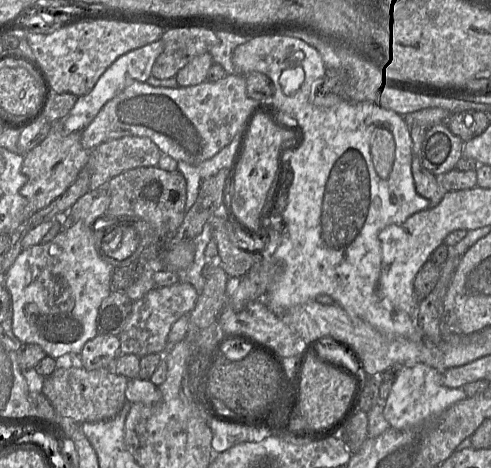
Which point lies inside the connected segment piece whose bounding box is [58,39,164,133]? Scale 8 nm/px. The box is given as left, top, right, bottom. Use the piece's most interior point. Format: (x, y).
(136, 65)

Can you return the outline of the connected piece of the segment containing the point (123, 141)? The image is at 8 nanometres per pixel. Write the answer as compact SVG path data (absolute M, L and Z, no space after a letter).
M125 136L103 142L90 151L86 165L90 170L90 190L107 183L120 173L140 167L156 167L162 156L158 146L147 137Z

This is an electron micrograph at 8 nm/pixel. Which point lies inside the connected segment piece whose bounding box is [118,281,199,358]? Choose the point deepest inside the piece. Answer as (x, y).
(146, 330)

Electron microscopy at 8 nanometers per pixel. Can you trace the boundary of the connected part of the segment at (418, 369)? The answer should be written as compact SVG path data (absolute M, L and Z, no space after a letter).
M422 363L402 366L385 400L384 416L395 429L414 428L467 397L462 388L443 385L441 372L433 367Z

